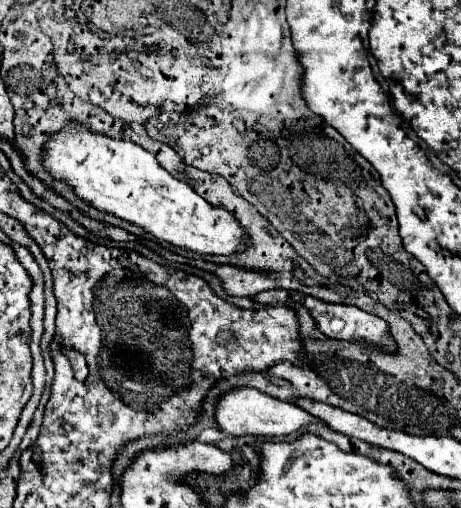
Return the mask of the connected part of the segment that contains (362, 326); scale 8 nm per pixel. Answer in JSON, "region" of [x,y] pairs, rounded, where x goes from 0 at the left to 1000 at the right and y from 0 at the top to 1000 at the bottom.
{"region":[[[584,571],[584,575],[566,575],[557,583],[549,583],[553,594],[566,594],[566,598],[592,598],[592,594],[623,594],[627,591],[640,591],[640,594],[653,594],[662,598],[670,610],[675,610],[675,622],[688,630],[692,638],[692,650],[718,665],[735,665],[735,669],[800,669],[800,673],[826,673],[835,689],[857,689],[857,673],[848,673],[848,661],[839,657],[839,638],[813,622],[813,618],[800,618],[774,602],[753,602],[753,598],[718,598],[718,594],[705,594],[705,591],[692,591],[692,587],[679,587],[670,579],[649,579],[644,571]]]}

